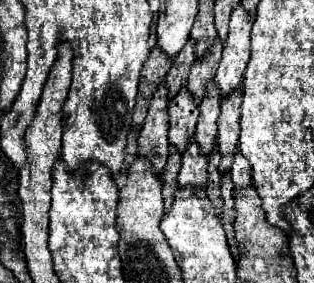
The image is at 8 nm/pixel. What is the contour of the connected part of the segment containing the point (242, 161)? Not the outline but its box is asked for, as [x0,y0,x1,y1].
[230,149,252,189]

